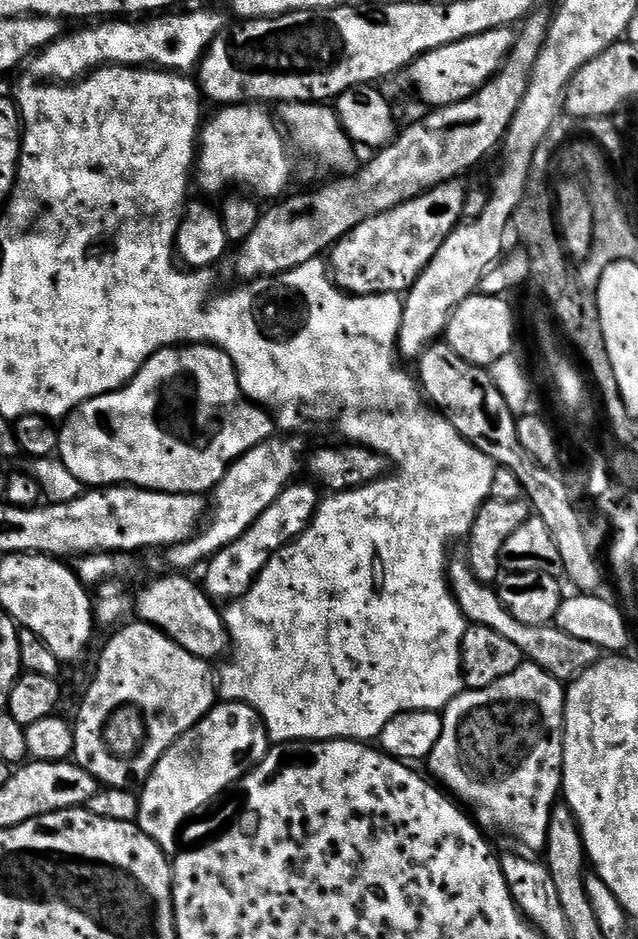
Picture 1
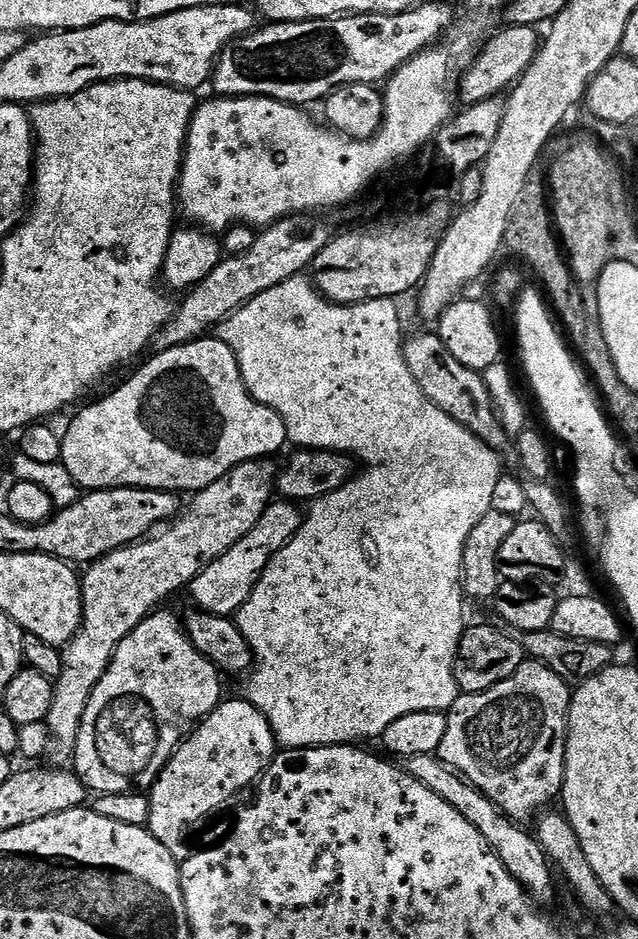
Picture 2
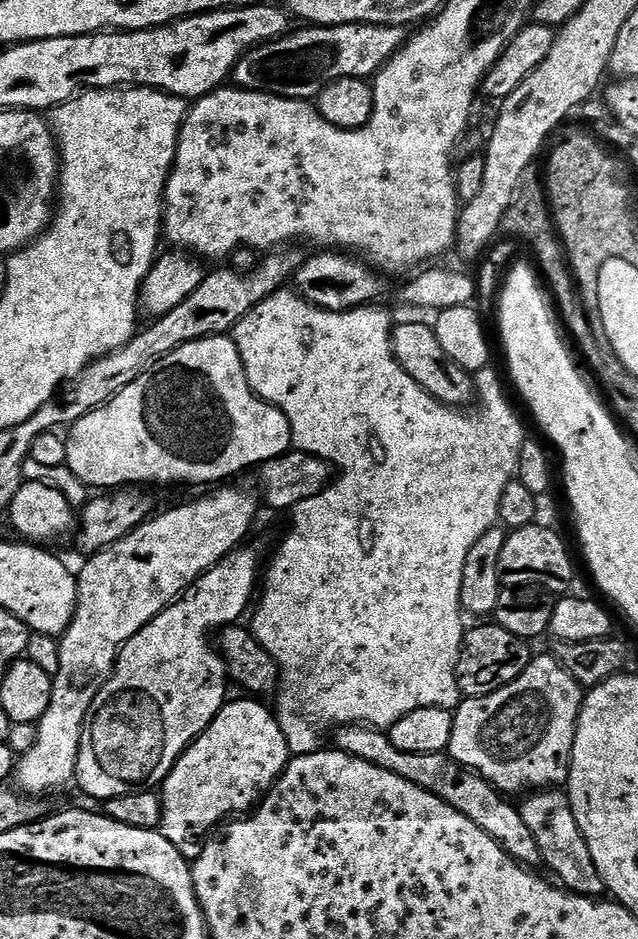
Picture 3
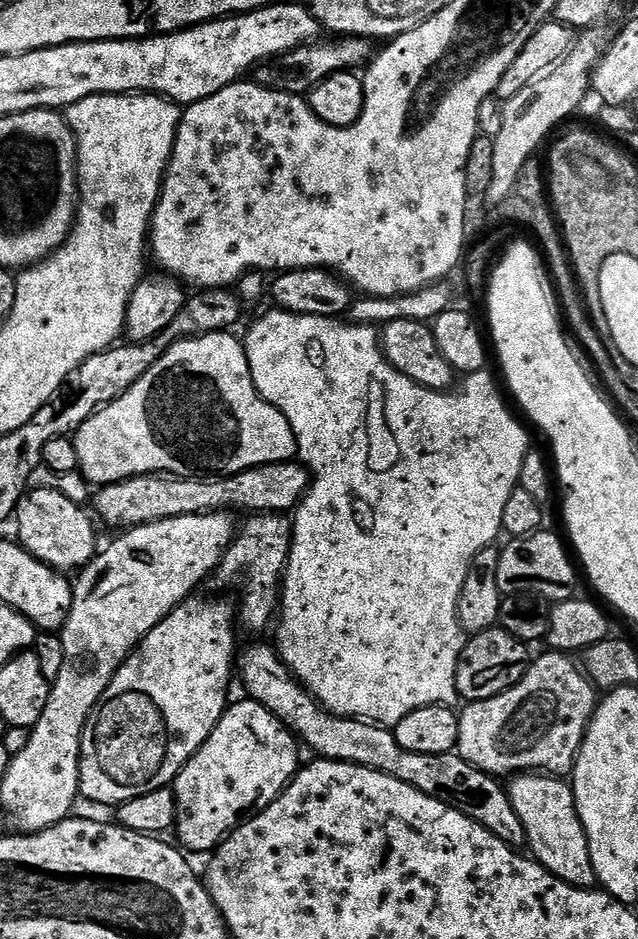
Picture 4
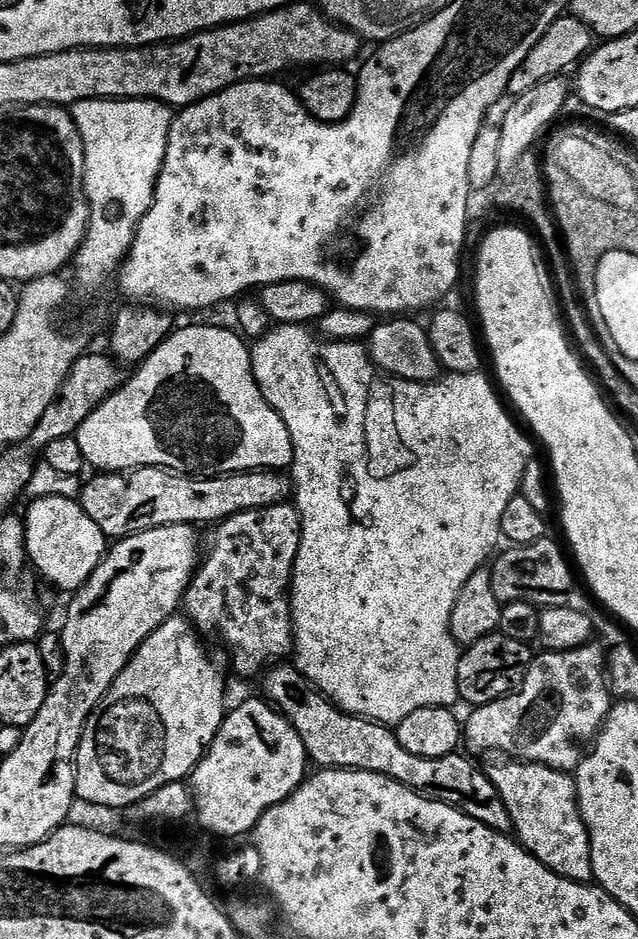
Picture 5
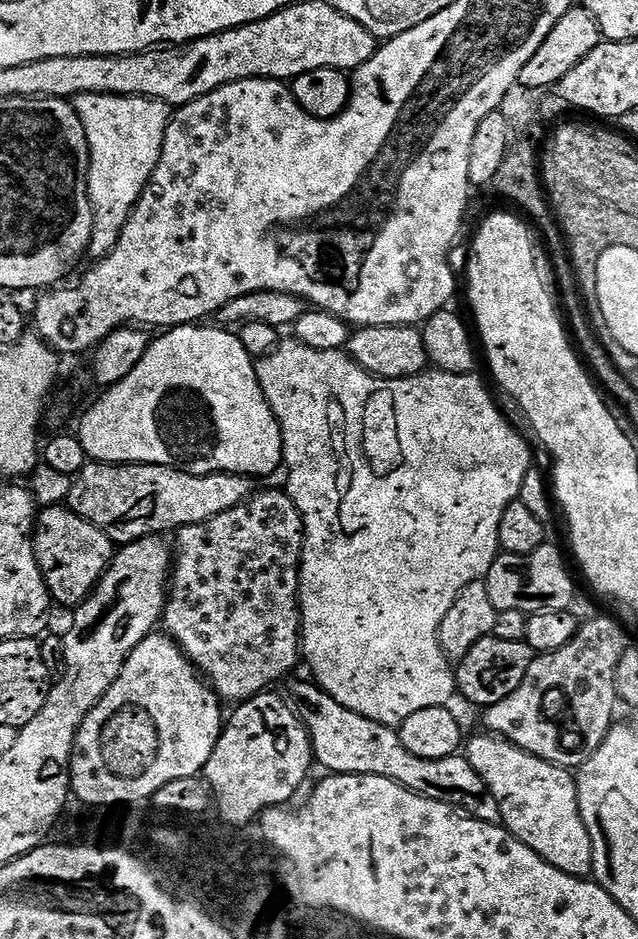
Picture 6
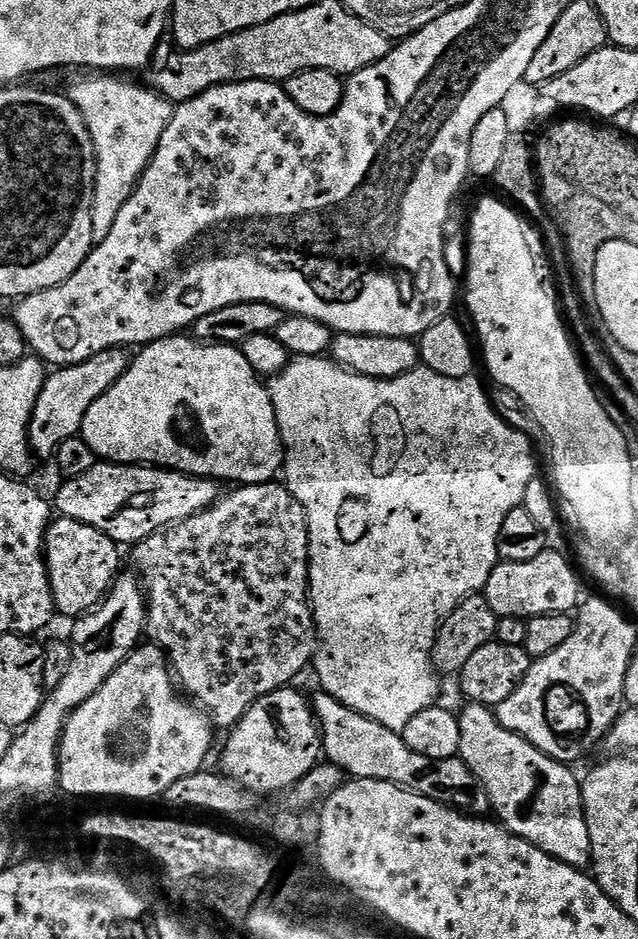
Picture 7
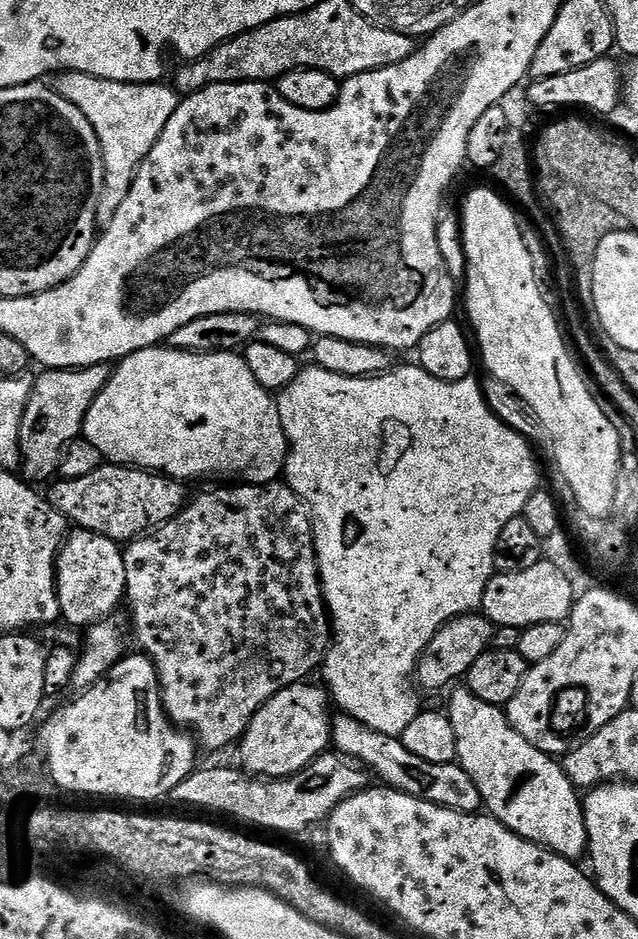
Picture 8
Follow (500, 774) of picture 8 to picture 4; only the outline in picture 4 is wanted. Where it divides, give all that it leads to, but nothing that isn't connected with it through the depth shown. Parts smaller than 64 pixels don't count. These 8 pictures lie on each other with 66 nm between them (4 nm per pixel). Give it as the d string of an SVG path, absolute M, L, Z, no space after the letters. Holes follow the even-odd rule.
M517 774L507 781L506 787L514 814L522 818L522 830L526 830L527 851L558 879L575 888L595 889L598 881L594 862L590 862L590 846L578 818L571 783L551 774Z

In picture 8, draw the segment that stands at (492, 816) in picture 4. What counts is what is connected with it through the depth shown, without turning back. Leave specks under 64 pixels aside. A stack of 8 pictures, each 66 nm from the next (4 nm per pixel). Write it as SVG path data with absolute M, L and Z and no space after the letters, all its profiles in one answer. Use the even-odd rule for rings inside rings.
M337 715L331 721L332 734L330 744L341 756L349 756L352 760L359 760L373 777L378 776L387 787L398 788L400 791L410 794L419 800L425 800L431 804L438 804L441 808L452 808L456 812L479 813L482 808L480 791L466 774L466 770L459 763L435 764L434 762L422 762L418 754L410 754L406 750L403 739L378 734L378 730L370 730L362 722L358 722L353 716Z

